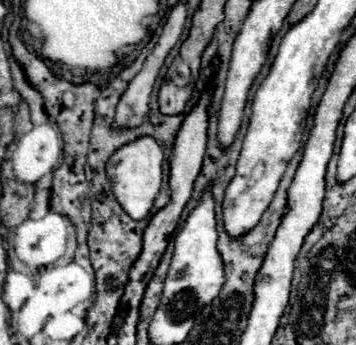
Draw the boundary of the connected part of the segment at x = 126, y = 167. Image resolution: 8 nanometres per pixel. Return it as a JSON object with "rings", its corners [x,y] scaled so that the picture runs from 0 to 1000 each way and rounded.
{"rings":[[[396,394],[374,412],[340,423],[301,464],[301,510],[312,522],[312,551],[329,574],[329,586],[340,591],[340,603],[374,638],[402,638],[419,620],[430,580],[452,545],[452,481],[458,481],[458,435],[452,435],[447,412],[424,394]]]}

